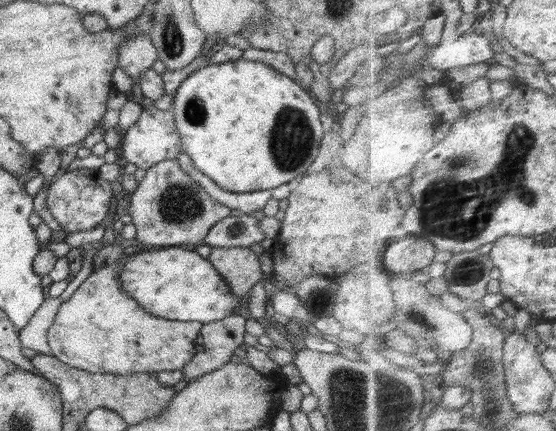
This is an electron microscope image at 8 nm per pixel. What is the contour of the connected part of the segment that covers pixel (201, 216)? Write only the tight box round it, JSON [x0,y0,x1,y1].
[129,160,232,247]

